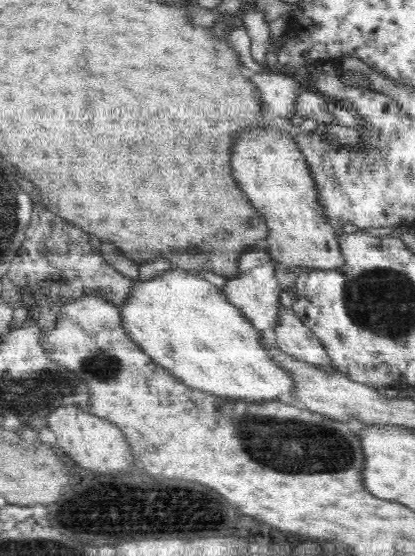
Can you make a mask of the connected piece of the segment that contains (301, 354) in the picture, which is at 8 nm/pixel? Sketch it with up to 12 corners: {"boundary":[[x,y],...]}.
{"boundary":[[290,306],[274,328],[279,351],[335,371],[325,346]]}

